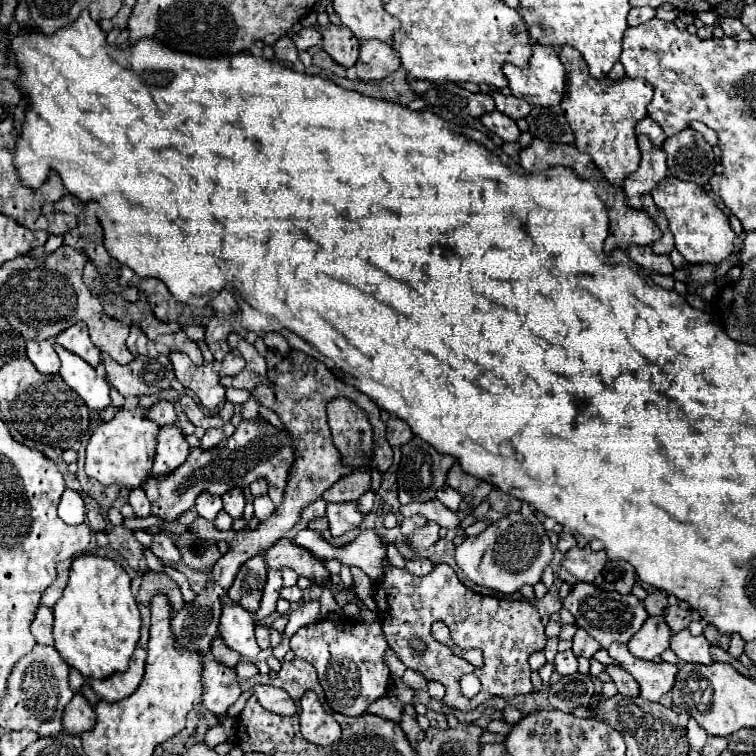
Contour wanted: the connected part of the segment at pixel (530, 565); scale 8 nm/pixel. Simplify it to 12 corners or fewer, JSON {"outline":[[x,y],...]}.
{"outline":[[537,514],[490,523],[456,547],[476,585],[536,585],[554,547]]}

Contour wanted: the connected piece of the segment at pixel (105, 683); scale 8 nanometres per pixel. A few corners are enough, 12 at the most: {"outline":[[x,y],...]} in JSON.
{"outline":[[146,651],[130,657],[128,669],[106,679],[86,679],[104,701],[132,695],[144,675]]}

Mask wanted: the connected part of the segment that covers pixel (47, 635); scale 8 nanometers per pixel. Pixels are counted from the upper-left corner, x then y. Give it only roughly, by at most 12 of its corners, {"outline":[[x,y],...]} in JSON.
{"outline":[[40,605],[32,635],[40,645],[54,645],[50,607]]}

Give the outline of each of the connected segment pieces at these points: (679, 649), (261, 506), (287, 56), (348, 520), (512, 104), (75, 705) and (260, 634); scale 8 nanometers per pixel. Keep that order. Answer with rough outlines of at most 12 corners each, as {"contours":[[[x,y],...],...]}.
{"contours":[[[688,629],[676,633],[670,649],[682,659],[712,665],[710,643]],[[268,495],[254,497],[254,515],[266,521],[274,512]],[[290,37],[274,43],[274,57],[286,63],[298,61],[298,51]],[[358,501],[326,507],[334,537],[358,527],[364,515]],[[494,93],[496,109],[512,119],[526,117],[530,105],[514,95]],[[82,693],[64,711],[64,731],[92,729],[96,713]],[[256,625],[256,639],[262,649],[270,647],[270,627]]]}

